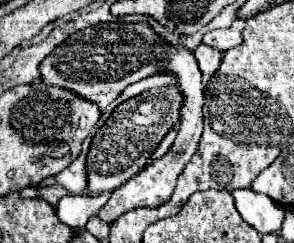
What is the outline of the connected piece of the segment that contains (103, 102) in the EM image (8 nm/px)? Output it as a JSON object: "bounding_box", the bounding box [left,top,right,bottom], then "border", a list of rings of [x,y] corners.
{"bounding_box":[40,21,222,223],"border":[[[110,21],[110,23],[98,23],[90,25],[82,31],[76,31],[58,45],[42,63],[40,63],[40,75],[48,85],[58,85],[72,89],[88,101],[96,101],[100,109],[104,111],[128,85],[152,77],[152,75],[162,75],[162,73],[174,73],[176,75],[176,85],[182,91],[182,107],[180,107],[180,121],[178,121],[178,135],[168,153],[164,153],[160,159],[150,161],[136,177],[132,177],[128,183],[124,183],[120,189],[116,189],[108,203],[98,211],[98,217],[106,223],[114,223],[120,215],[128,213],[130,209],[140,209],[140,207],[160,207],[164,205],[174,187],[178,175],[184,171],[188,161],[198,149],[198,141],[202,137],[202,105],[204,105],[204,85],[200,79],[200,71],[204,81],[212,77],[212,73],[220,65],[222,51],[208,47],[208,45],[198,45],[196,51],[188,51],[186,47],[180,45],[170,45],[164,41],[150,23],[126,23],[126,21]]]}

